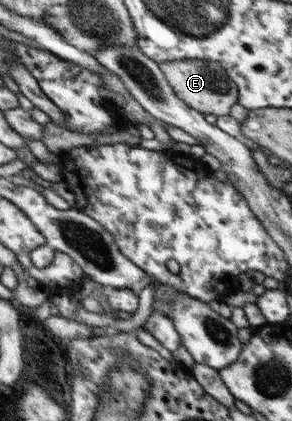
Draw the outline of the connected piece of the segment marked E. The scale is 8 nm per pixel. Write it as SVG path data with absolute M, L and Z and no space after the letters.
M207 59L173 60L161 62L159 67L174 94L187 106L203 115L213 114L217 117L229 115L231 107L238 103L237 85L225 74L219 62L209 62Z

